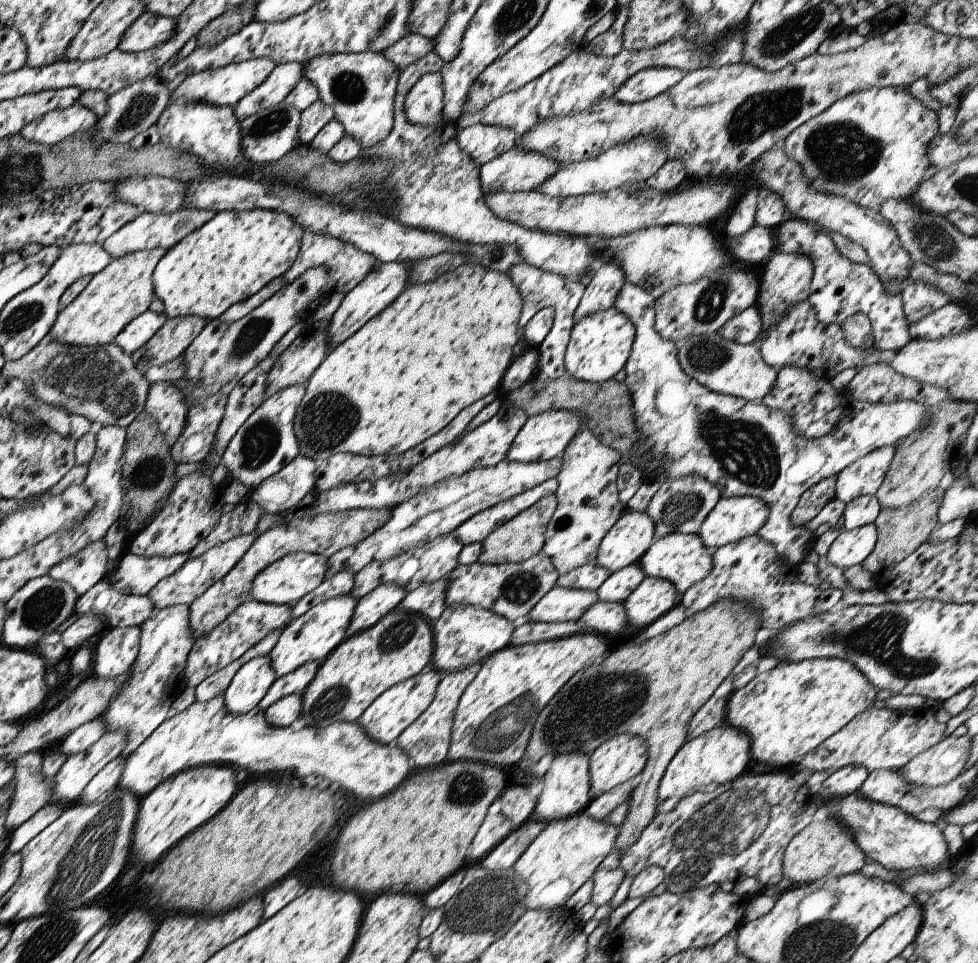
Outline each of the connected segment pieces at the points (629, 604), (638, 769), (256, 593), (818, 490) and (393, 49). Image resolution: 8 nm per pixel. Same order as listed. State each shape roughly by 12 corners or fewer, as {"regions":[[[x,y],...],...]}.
{"regions":[[[648,577],[623,602],[627,622],[647,627],[679,603],[677,588]],[[624,733],[590,755],[600,795],[648,765],[645,738]],[[288,553],[261,570],[250,598],[294,605],[327,578],[327,558]],[[836,477],[811,486],[791,514],[806,527],[834,498]],[[408,33],[382,54],[402,70],[430,51],[431,39]]]}

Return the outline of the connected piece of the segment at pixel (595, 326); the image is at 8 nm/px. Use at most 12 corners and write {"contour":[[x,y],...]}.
{"contour":[[613,306],[576,320],[567,372],[596,384],[630,356],[636,327]]}

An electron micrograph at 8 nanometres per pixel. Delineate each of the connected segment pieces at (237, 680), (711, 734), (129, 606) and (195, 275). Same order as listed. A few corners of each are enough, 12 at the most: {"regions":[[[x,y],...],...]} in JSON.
{"regions":[[[269,654],[245,662],[224,691],[231,713],[259,706],[277,679]],[[724,723],[688,739],[658,787],[664,801],[741,776],[749,734]],[[102,579],[80,595],[75,614],[102,614],[109,627],[140,627],[150,597],[122,594]],[[215,213],[153,272],[167,318],[218,319],[290,268],[303,226]]]}

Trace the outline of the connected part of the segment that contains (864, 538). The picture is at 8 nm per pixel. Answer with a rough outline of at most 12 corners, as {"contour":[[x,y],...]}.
{"contour":[[874,523],[842,532],[826,555],[834,566],[862,564],[876,543]]}

